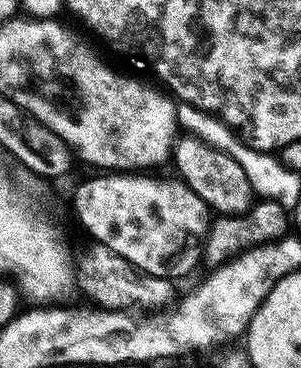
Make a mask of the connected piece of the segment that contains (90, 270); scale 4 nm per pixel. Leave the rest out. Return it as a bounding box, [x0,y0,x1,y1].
[76,243,174,311]

